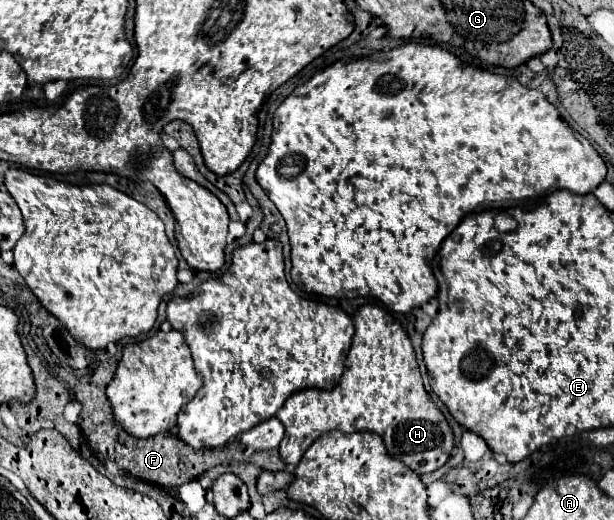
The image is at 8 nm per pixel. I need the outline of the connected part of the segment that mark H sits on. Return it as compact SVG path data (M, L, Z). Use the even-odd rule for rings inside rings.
M364 305L358 309L354 315L354 339L352 347L348 351L346 359L346 369L340 379L340 383L330 389L330 391L318 391L318 389L306 389L306 391L296 391L286 399L282 405L282 411L278 411L278 419L284 425L284 439L280 443L280 457L286 465L298 465L300 459L304 457L306 449L326 431L330 429L340 429L342 433L354 433L354 431L372 431L378 433L384 439L384 445L390 455L406 463L410 469L414 469L418 475L432 473L438 467L442 467L448 457L452 455L454 449L454 435L452 429L448 427L446 417L442 411L434 405L430 395L426 393L422 385L422 375L418 369L418 361L412 349L412 343L408 335L404 333L402 325L390 317L386 309L380 305Z

